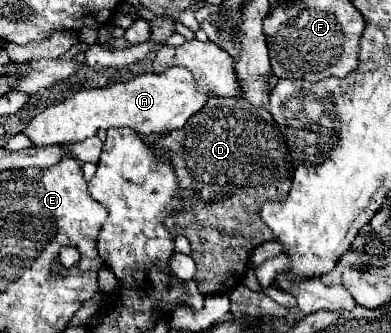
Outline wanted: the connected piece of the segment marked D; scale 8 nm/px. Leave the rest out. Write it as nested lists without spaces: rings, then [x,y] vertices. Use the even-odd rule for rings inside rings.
[[[212,97],[188,119],[184,129],[162,135],[154,147],[174,165],[180,187],[188,197],[182,215],[168,217],[164,223],[172,235],[186,235],[190,239],[192,257],[198,267],[194,281],[198,283],[200,293],[222,295],[234,291],[248,271],[252,249],[258,243],[272,241],[272,231],[260,221],[260,205],[266,201],[284,201],[292,185],[292,157],[276,121],[266,109],[256,109],[244,99]]]

